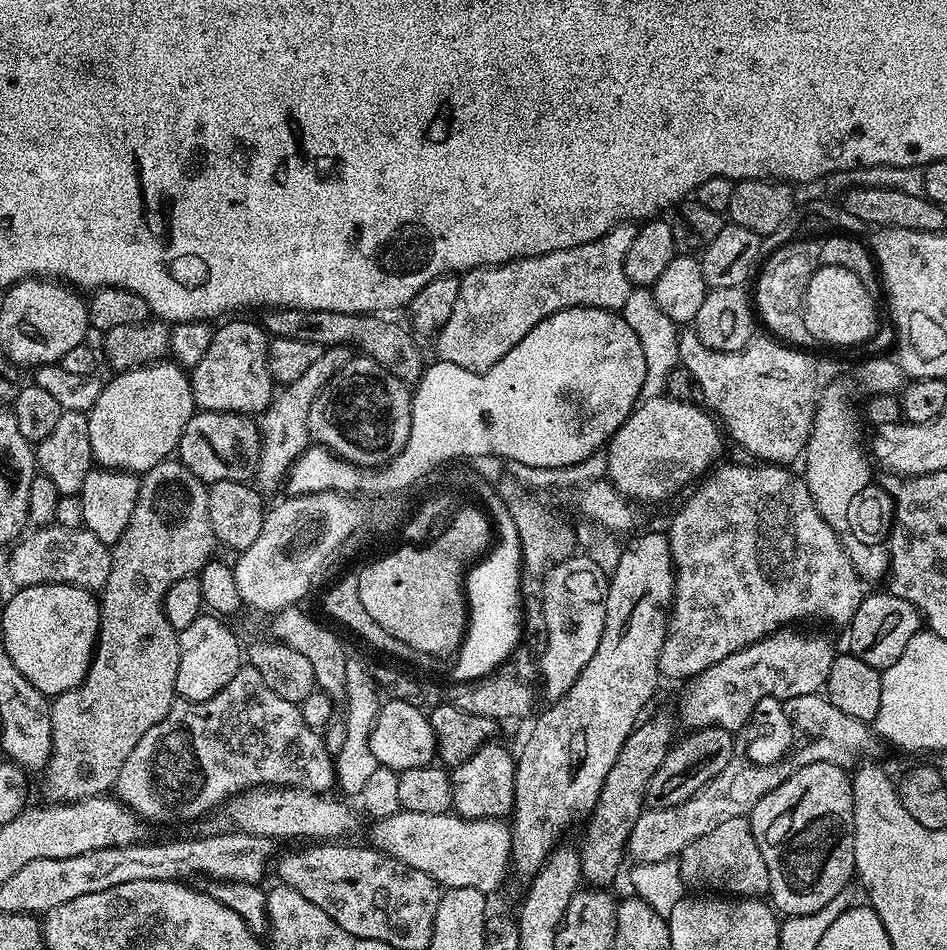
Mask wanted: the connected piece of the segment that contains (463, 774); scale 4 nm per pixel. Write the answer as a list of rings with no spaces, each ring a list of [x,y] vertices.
[[[497,742],[481,746],[472,757],[451,769],[452,808],[465,820],[498,820],[507,817],[514,806],[516,756]]]

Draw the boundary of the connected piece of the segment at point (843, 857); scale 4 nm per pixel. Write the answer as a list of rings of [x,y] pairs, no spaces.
[[[814,762],[810,766],[796,768],[790,774],[790,778],[786,778],[786,782],[782,782],[782,786],[770,790],[770,794],[766,794],[760,799],[758,806],[754,806],[754,810],[750,813],[750,819],[752,821],[754,842],[758,846],[758,850],[762,850],[762,862],[766,862],[766,870],[770,870],[768,896],[773,909],[777,913],[784,916],[814,914],[814,910],[822,910],[822,906],[826,906],[826,902],[830,902],[830,898],[838,898],[840,891],[847,884],[853,883],[856,876],[856,863],[854,862],[854,794],[852,793],[852,781],[849,773],[845,769],[839,768],[837,764]]]

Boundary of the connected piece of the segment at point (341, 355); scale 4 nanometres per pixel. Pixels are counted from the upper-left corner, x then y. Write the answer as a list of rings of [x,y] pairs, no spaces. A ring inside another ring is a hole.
[[[346,344],[325,348],[321,351],[319,358],[302,373],[302,378],[298,378],[298,382],[283,385],[273,395],[271,406],[262,413],[258,420],[260,461],[256,467],[254,480],[261,489],[276,488],[279,484],[281,487],[287,481],[288,471],[291,470],[292,464],[310,446],[308,415],[314,398],[318,398],[325,384],[332,381],[334,374],[338,374],[338,370],[342,370],[342,366],[346,366],[346,362],[350,362],[353,355],[353,349]]]

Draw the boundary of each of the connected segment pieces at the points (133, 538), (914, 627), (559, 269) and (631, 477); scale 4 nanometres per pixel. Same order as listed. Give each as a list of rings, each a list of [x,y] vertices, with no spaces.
[[[169,458],[163,460],[158,466],[154,466],[149,472],[143,473],[138,490],[138,502],[134,502],[134,514],[130,514],[130,526],[122,534],[122,538],[116,544],[111,545],[112,569],[110,578],[104,589],[100,600],[100,634],[96,637],[96,650],[92,653],[92,665],[88,668],[86,678],[77,688],[66,690],[60,696],[51,701],[52,710],[52,759],[48,761],[44,780],[45,801],[54,804],[72,804],[76,800],[85,800],[91,796],[103,796],[115,785],[118,774],[122,770],[122,764],[126,758],[130,758],[130,750],[138,746],[142,734],[150,730],[150,726],[158,726],[162,718],[177,703],[176,679],[178,678],[178,654],[180,653],[180,637],[170,626],[170,622],[164,613],[164,595],[170,590],[178,578],[193,575],[194,570],[199,570],[213,559],[218,548],[218,541],[214,534],[214,526],[210,526],[210,498],[208,497],[209,485],[198,479],[179,459]]]
[[[881,590],[881,592],[869,591],[865,595],[862,606],[858,606],[854,618],[846,625],[848,632],[847,651],[853,656],[862,658],[866,666],[874,666],[878,669],[889,668],[902,658],[902,650],[914,634],[922,630],[922,617],[920,611],[906,598],[898,598],[893,592]]]
[[[632,222],[619,224],[589,244],[554,250],[541,256],[523,256],[520,260],[471,268],[463,273],[450,322],[446,322],[435,337],[435,355],[446,362],[454,362],[454,366],[462,366],[462,370],[485,372],[490,370],[490,366],[502,362],[502,358],[506,358],[506,354],[510,354],[510,350],[514,350],[514,346],[518,346],[518,342],[522,342],[538,322],[550,318],[550,314],[558,314],[567,308],[623,309],[634,287],[626,278],[626,254],[630,251],[630,242],[634,242],[636,229],[637,225]]]
[[[665,395],[643,399],[637,405],[606,446],[606,474],[619,492],[640,504],[664,502],[717,463],[721,429],[705,409],[699,408]]]

